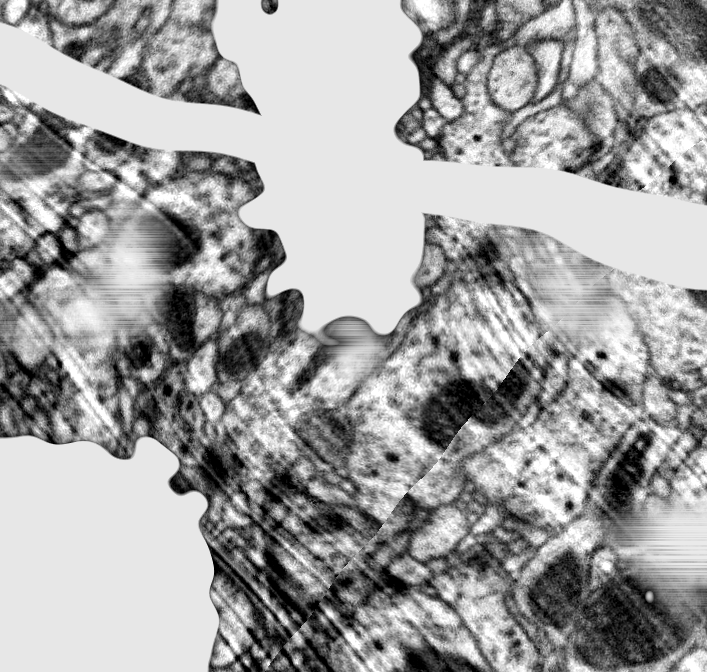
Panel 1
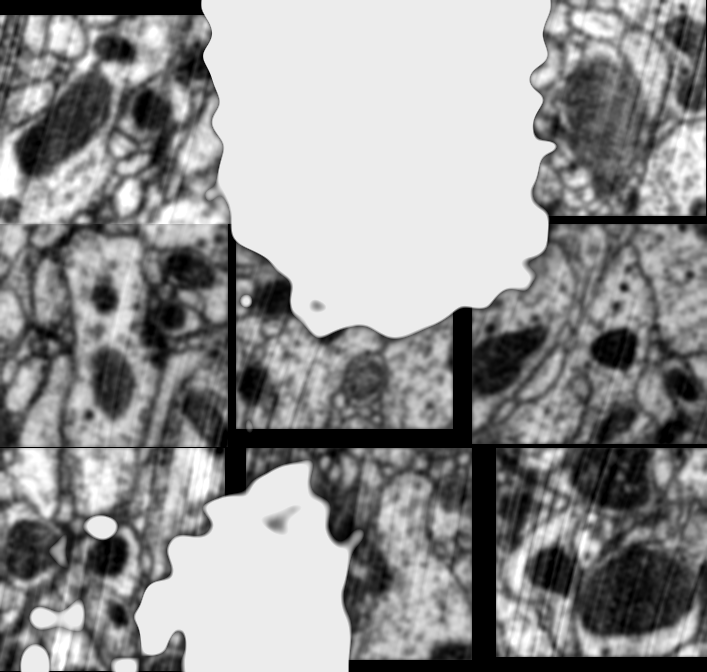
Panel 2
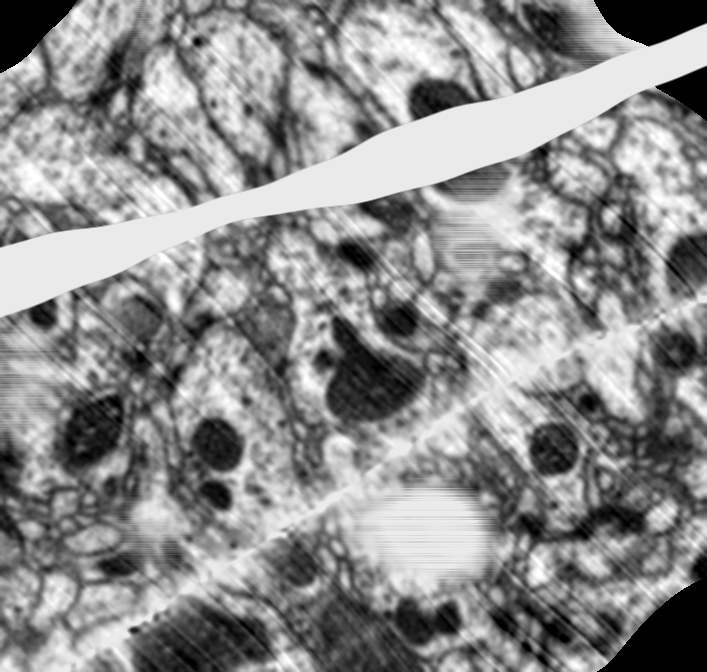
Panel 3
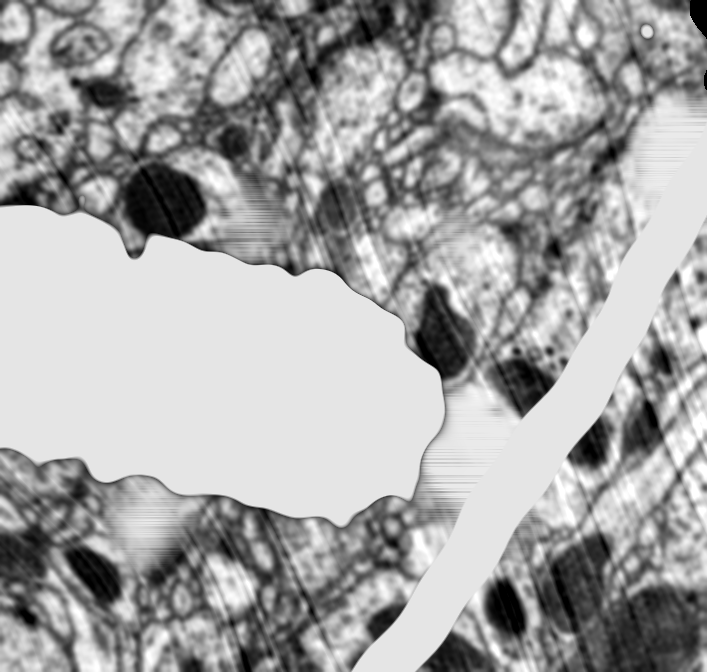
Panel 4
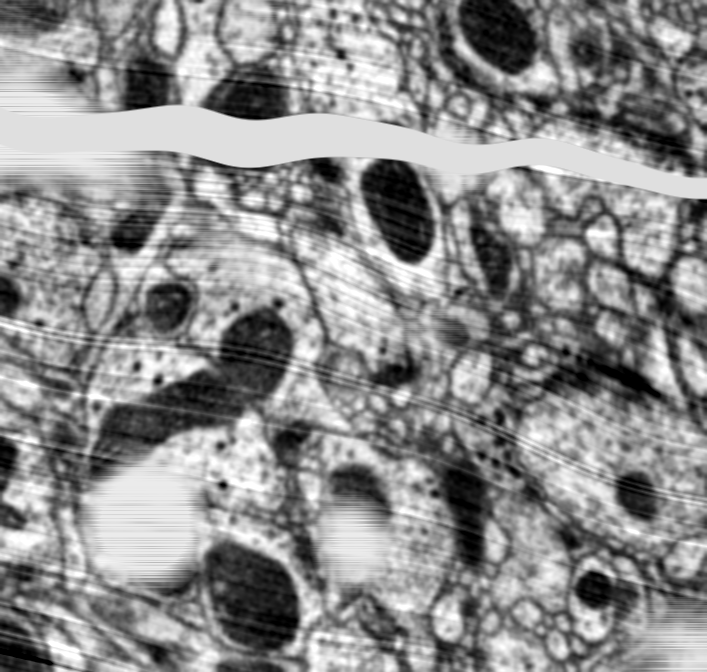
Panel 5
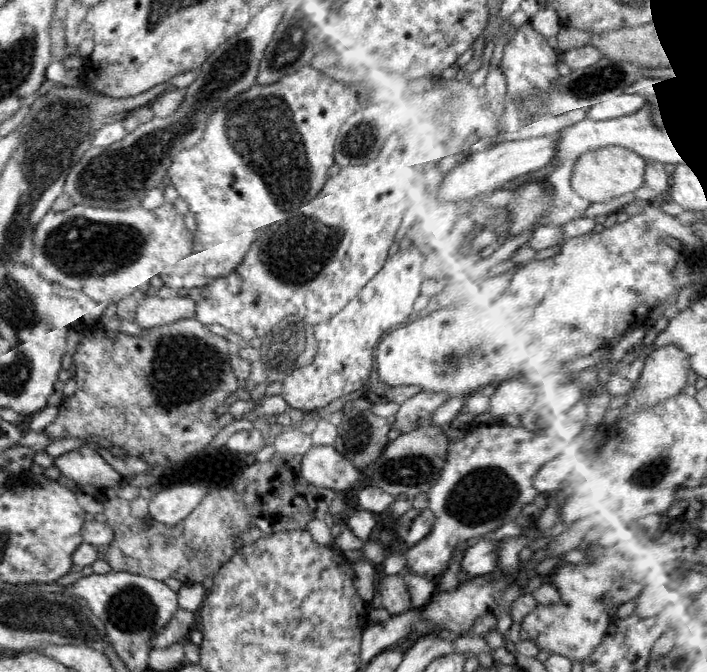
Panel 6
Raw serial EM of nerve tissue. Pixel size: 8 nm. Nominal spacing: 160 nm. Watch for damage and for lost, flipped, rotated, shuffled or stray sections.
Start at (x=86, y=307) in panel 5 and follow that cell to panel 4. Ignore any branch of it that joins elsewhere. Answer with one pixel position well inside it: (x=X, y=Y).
(x=643, y=355)

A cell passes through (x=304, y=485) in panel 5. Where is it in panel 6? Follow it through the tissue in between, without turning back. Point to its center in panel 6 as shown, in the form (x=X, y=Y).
(x=154, y=310)

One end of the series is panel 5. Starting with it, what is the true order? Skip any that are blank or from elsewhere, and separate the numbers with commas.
5, 6, 4, 1, 2, 3

